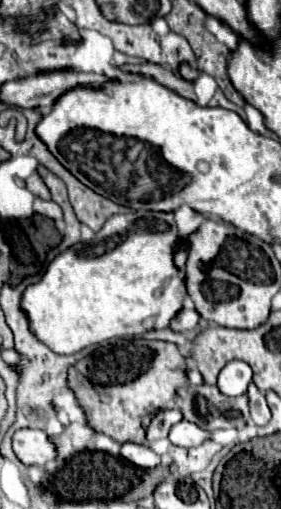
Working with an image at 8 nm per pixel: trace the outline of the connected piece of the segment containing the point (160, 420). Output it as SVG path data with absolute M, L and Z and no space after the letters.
M161 410L149 424L147 428L147 442L155 442L161 438L169 436L169 430L173 424L177 424L181 420L181 412L179 410Z

